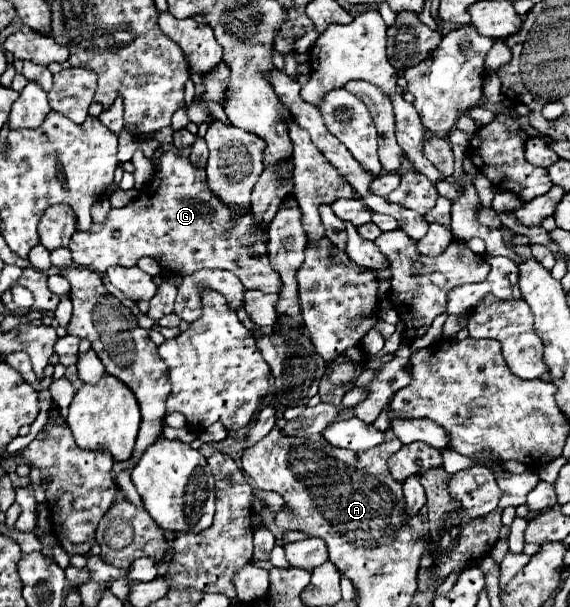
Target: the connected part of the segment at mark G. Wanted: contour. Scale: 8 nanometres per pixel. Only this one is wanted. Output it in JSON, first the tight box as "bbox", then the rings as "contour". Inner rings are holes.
{"bbox":[68,153,282,293],"contour":[[[176,153],[160,157],[160,167],[140,197],[122,209],[110,209],[104,223],[92,223],[88,231],[76,231],[68,247],[74,265],[98,273],[104,273],[112,265],[134,267],[140,257],[152,257],[160,267],[182,277],[204,267],[218,267],[232,271],[246,289],[278,293],[282,287],[280,277],[270,267],[264,235],[252,223],[252,215],[244,209],[240,209],[240,215],[236,215],[236,209],[230,211],[210,193],[204,169],[194,167],[186,157],[178,157]],[[228,223],[234,223],[234,229],[224,235],[224,225]],[[118,229],[120,237],[114,239],[112,231]]]}

